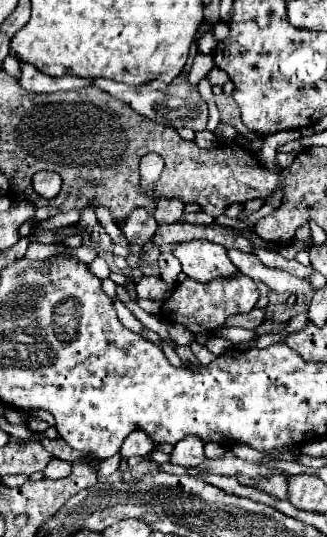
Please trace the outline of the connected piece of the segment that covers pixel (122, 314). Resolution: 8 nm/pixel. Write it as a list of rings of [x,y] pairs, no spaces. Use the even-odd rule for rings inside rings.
[[[113,299],[113,307],[115,307],[115,311],[117,311],[117,317],[125,323],[127,329],[131,329],[131,331],[135,331],[135,333],[139,333],[139,331],[143,329],[141,321],[121,303],[121,299]]]

